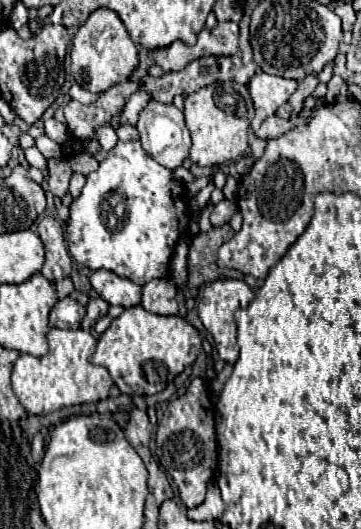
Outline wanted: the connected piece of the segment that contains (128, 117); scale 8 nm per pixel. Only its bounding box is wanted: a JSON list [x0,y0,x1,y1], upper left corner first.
[112,91,150,129]

